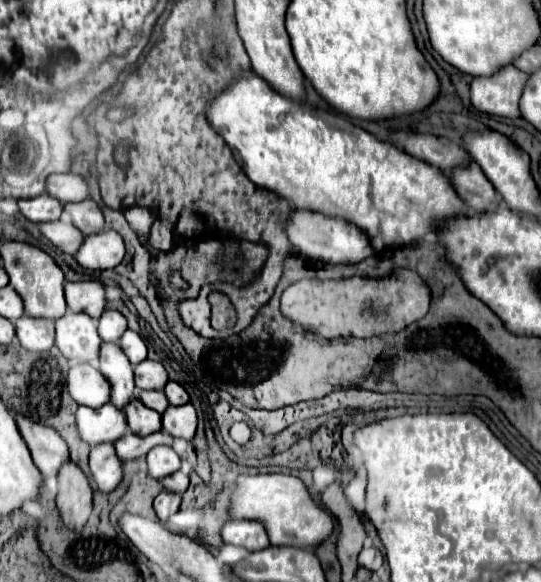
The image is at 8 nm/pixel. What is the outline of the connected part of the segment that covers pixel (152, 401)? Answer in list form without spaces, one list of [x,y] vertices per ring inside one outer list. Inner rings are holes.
[[[157,390],[157,392],[137,392],[137,396],[141,398],[141,402],[153,410],[157,410],[159,414],[163,414],[169,406],[169,400],[165,396],[163,390]]]

